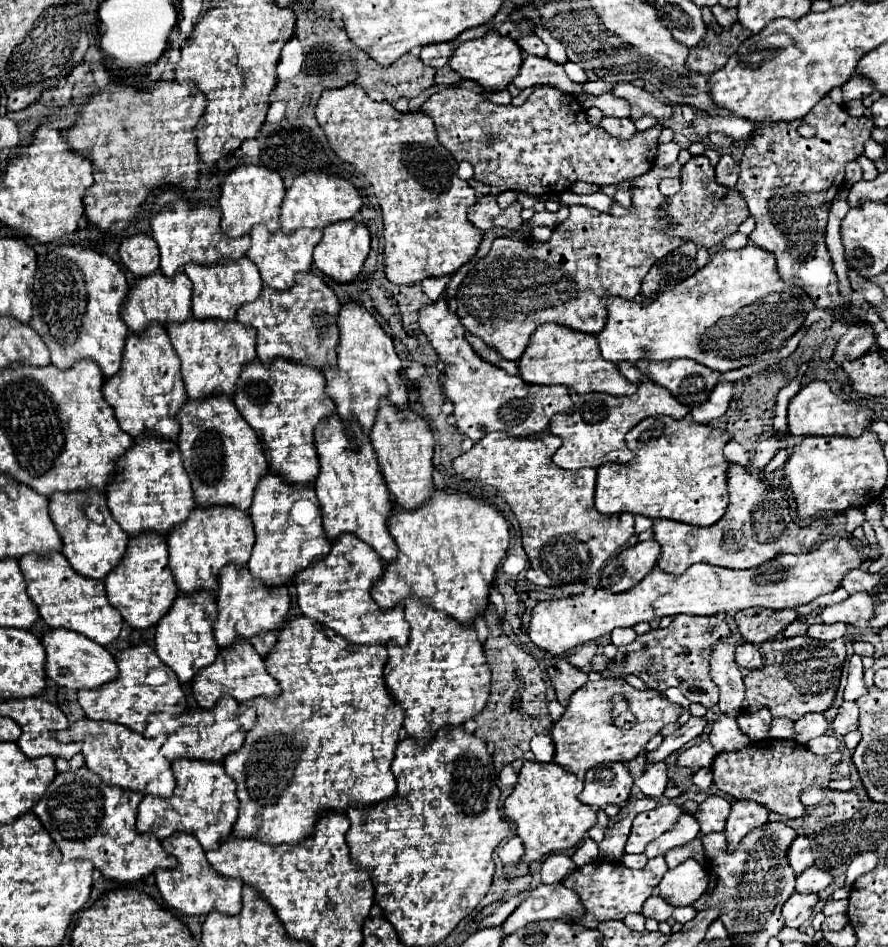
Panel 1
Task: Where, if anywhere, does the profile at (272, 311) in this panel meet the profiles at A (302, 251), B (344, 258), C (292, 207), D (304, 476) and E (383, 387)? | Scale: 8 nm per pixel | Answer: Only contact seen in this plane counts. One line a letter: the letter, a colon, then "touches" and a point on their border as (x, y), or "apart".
A: touches (291, 286)
B: touches (320, 273)
C: apart
D: touches (287, 359)
E: touches (338, 339)

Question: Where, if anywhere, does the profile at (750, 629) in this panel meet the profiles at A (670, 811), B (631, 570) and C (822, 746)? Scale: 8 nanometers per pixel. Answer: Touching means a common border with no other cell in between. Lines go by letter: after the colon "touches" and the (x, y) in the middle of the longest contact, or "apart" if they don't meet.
A: apart
B: apart
C: apart

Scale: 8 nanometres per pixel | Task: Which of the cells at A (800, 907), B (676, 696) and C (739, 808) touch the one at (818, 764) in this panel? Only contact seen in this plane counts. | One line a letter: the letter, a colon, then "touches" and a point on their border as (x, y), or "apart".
A: apart
B: apart
C: touches (754, 802)

